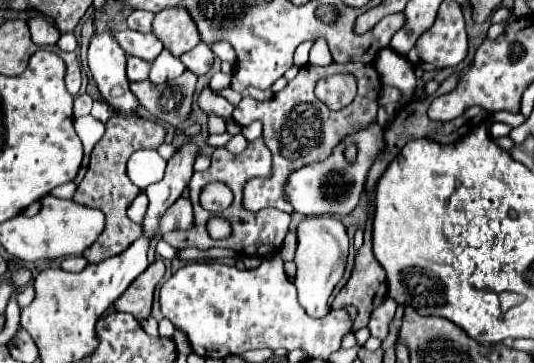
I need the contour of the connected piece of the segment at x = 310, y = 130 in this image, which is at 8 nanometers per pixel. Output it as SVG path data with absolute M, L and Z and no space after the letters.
M352 62L350 72L358 80L358 94L352 100L346 110L328 110L314 94L314 86L320 78L334 74L334 64L328 66L312 66L306 64L300 68L298 76L286 84L284 90L274 94L270 100L254 100L250 96L244 96L242 102L234 108L234 122L240 126L248 126L254 120L260 120L264 126L262 138L272 152L272 176L270 178L252 178L244 186L244 206L248 210L257 212L262 208L274 206L284 212L292 212L290 202L286 202L286 196L282 194L282 186L286 186L286 178L290 172L310 164L326 160L332 150L342 142L344 136L350 132L362 130L368 124L376 122L376 110L378 110L378 94L380 94L380 76L372 64Z

